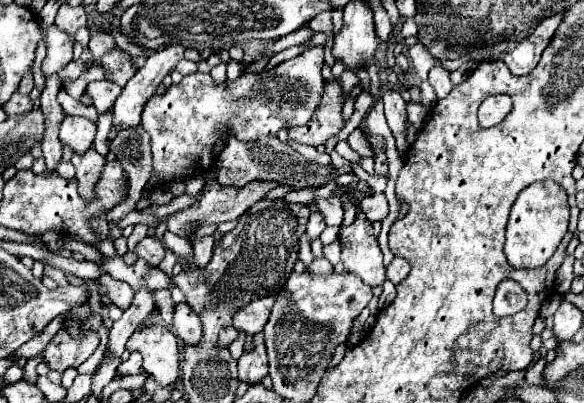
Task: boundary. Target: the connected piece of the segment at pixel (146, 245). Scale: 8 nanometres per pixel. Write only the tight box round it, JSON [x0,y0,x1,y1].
[134,237,164,267]

